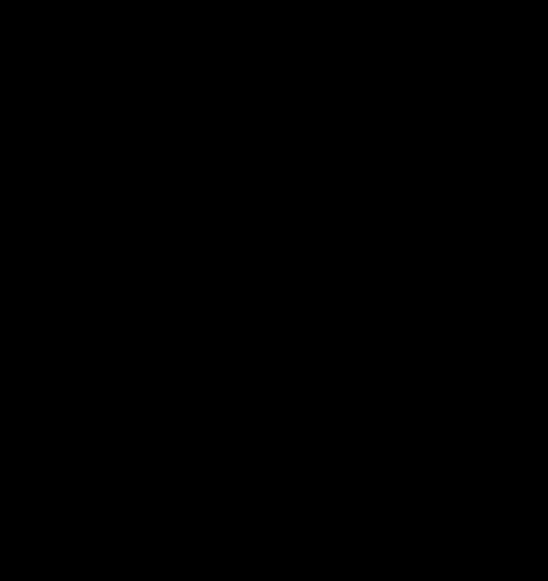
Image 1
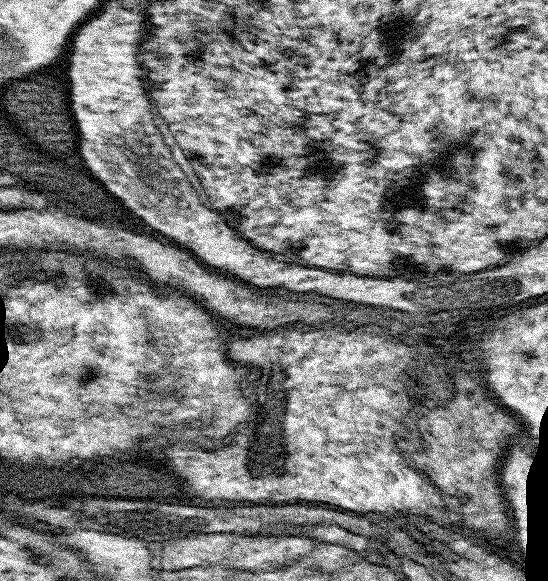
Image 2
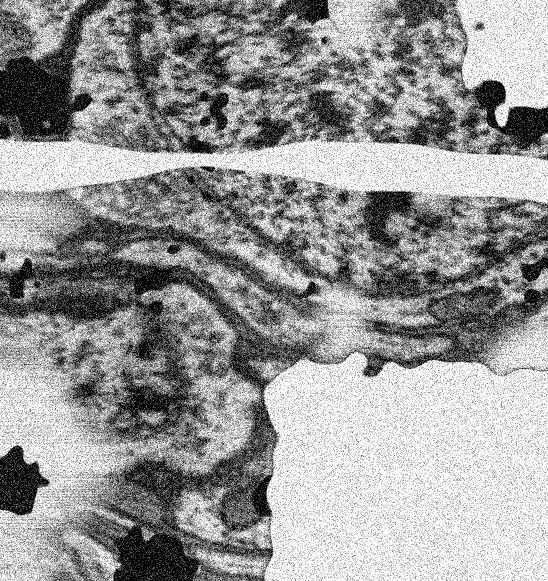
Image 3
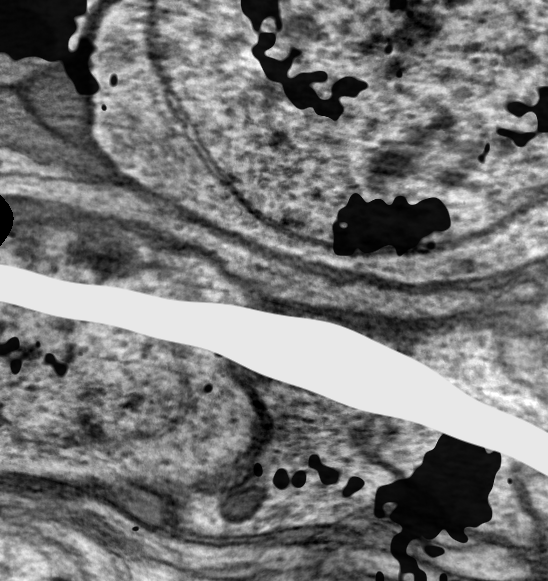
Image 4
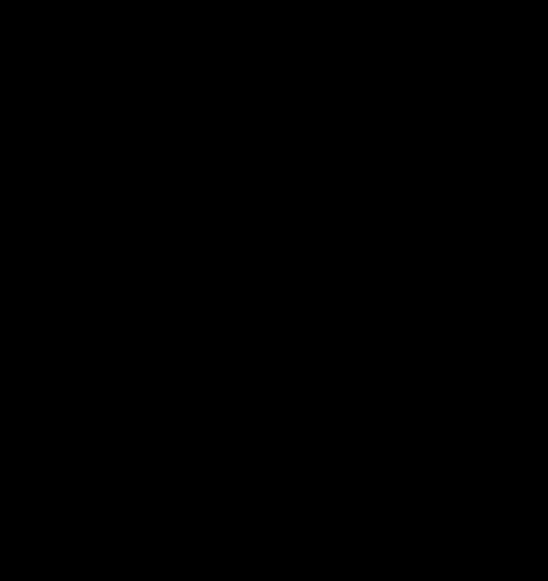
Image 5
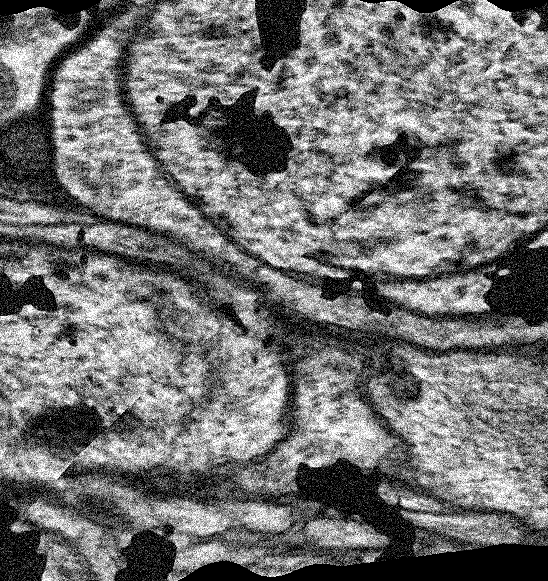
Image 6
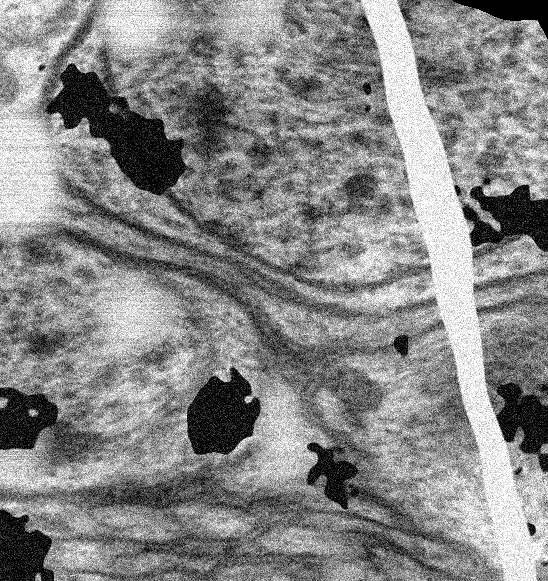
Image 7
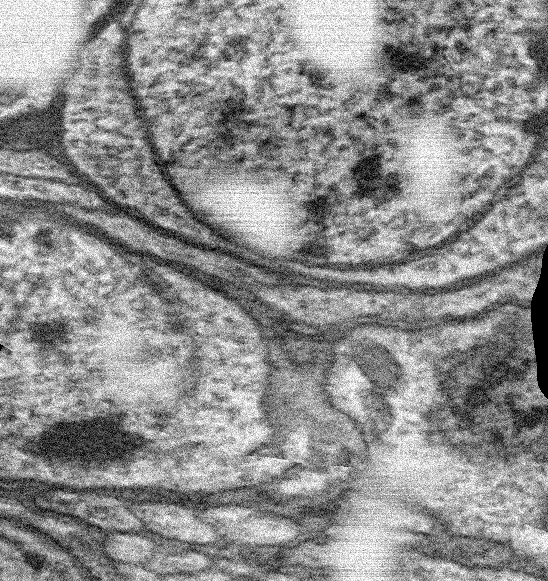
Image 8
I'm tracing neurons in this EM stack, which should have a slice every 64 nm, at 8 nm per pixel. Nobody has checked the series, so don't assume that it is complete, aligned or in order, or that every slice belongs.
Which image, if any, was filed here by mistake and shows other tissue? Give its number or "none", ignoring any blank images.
none

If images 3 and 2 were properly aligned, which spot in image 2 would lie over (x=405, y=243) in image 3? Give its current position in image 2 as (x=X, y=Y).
(x=420, y=236)

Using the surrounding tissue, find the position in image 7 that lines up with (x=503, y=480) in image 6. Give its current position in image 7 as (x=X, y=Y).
(x=473, y=502)

